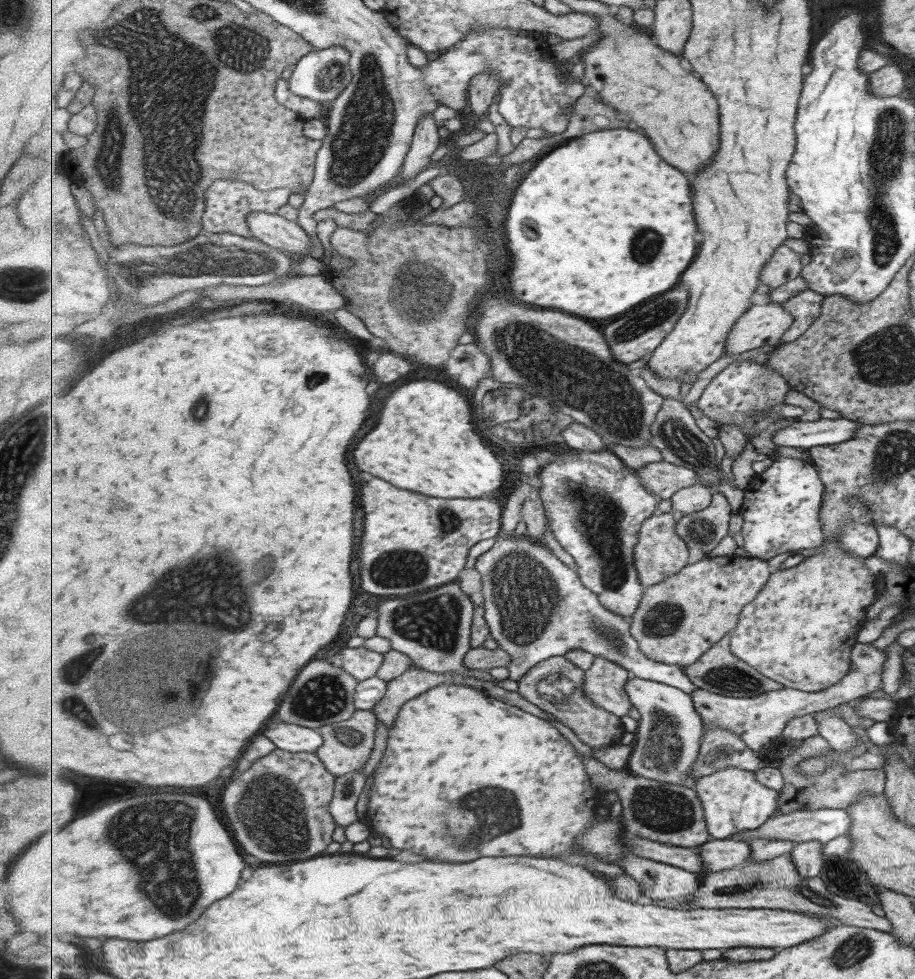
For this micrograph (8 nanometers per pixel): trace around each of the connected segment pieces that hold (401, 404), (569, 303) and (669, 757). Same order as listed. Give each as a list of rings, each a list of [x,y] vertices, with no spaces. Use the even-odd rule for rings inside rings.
[[[413,380],[385,398],[379,412],[377,426],[363,438],[355,450],[355,460],[361,470],[371,472],[403,490],[415,490],[439,498],[483,498],[493,497],[503,484],[505,468],[491,448],[485,446],[481,436],[475,432],[473,414],[467,398],[447,384],[433,380]]]
[[[627,128],[601,129],[590,132],[580,138],[567,140],[564,145],[551,151],[543,157],[522,180],[515,189],[514,195],[506,206],[505,234],[509,237],[509,249],[513,251],[513,266],[508,274],[511,286],[507,292],[512,299],[527,303],[543,309],[555,309],[557,311],[571,312],[571,315],[585,316],[585,318],[611,318],[627,312],[629,308],[655,298],[661,292],[671,290],[679,278],[691,266],[691,262],[697,256],[699,242],[695,234],[699,232],[697,218],[695,218],[695,204],[693,204],[693,186],[689,178],[667,164],[651,144],[651,140],[645,134],[639,134],[635,130]]]
[[[635,676],[629,678],[625,689],[628,690],[633,706],[641,713],[635,730],[634,750],[627,769],[637,776],[657,782],[695,788],[695,782],[691,782],[691,772],[700,758],[707,730],[692,695],[675,686]]]

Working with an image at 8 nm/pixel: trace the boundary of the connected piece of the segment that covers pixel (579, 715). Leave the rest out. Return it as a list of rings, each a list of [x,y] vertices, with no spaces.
[[[553,657],[535,665],[520,681],[518,692],[529,702],[537,704],[554,719],[571,729],[578,739],[595,748],[603,746],[621,745],[621,738],[625,736],[625,728],[621,717],[601,708],[597,703],[590,702],[585,696],[585,671],[573,664],[569,658]]]

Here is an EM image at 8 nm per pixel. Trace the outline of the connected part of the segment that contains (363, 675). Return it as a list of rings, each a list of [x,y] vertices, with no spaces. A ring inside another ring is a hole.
[[[347,646],[339,653],[339,657],[342,660],[341,667],[360,681],[377,677],[377,672],[385,660],[384,654],[369,650],[367,647],[349,648]]]

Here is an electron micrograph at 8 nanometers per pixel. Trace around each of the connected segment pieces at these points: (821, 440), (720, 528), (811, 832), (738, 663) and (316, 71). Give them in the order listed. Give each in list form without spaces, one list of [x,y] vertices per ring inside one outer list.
[[[845,417],[837,419],[819,418],[815,421],[795,421],[790,426],[777,430],[773,434],[776,447],[803,447],[811,449],[813,446],[823,446],[845,442],[854,438],[860,425],[859,421],[851,421]]]
[[[715,492],[713,503],[706,510],[681,517],[676,524],[677,534],[685,539],[688,548],[711,553],[729,534],[729,524],[735,512],[728,499]]]
[[[819,808],[819,810],[793,810],[791,814],[777,814],[769,818],[761,828],[757,830],[745,830],[737,832],[730,838],[751,842],[751,837],[767,837],[767,839],[783,839],[783,841],[795,841],[795,844],[817,840],[825,843],[832,838],[845,835],[851,826],[851,817],[840,808]]]
[[[727,633],[715,646],[712,646],[695,664],[685,668],[693,683],[703,690],[713,691],[715,694],[729,695],[735,698],[753,698],[762,694],[781,690],[783,684],[767,678],[760,670],[753,668],[748,662],[741,660],[731,650],[732,633]]]
[[[343,47],[325,48],[325,50],[312,50],[303,57],[290,76],[288,87],[293,94],[309,98],[318,104],[332,104],[337,100],[343,90],[350,86],[353,71],[350,66],[351,52]]]

